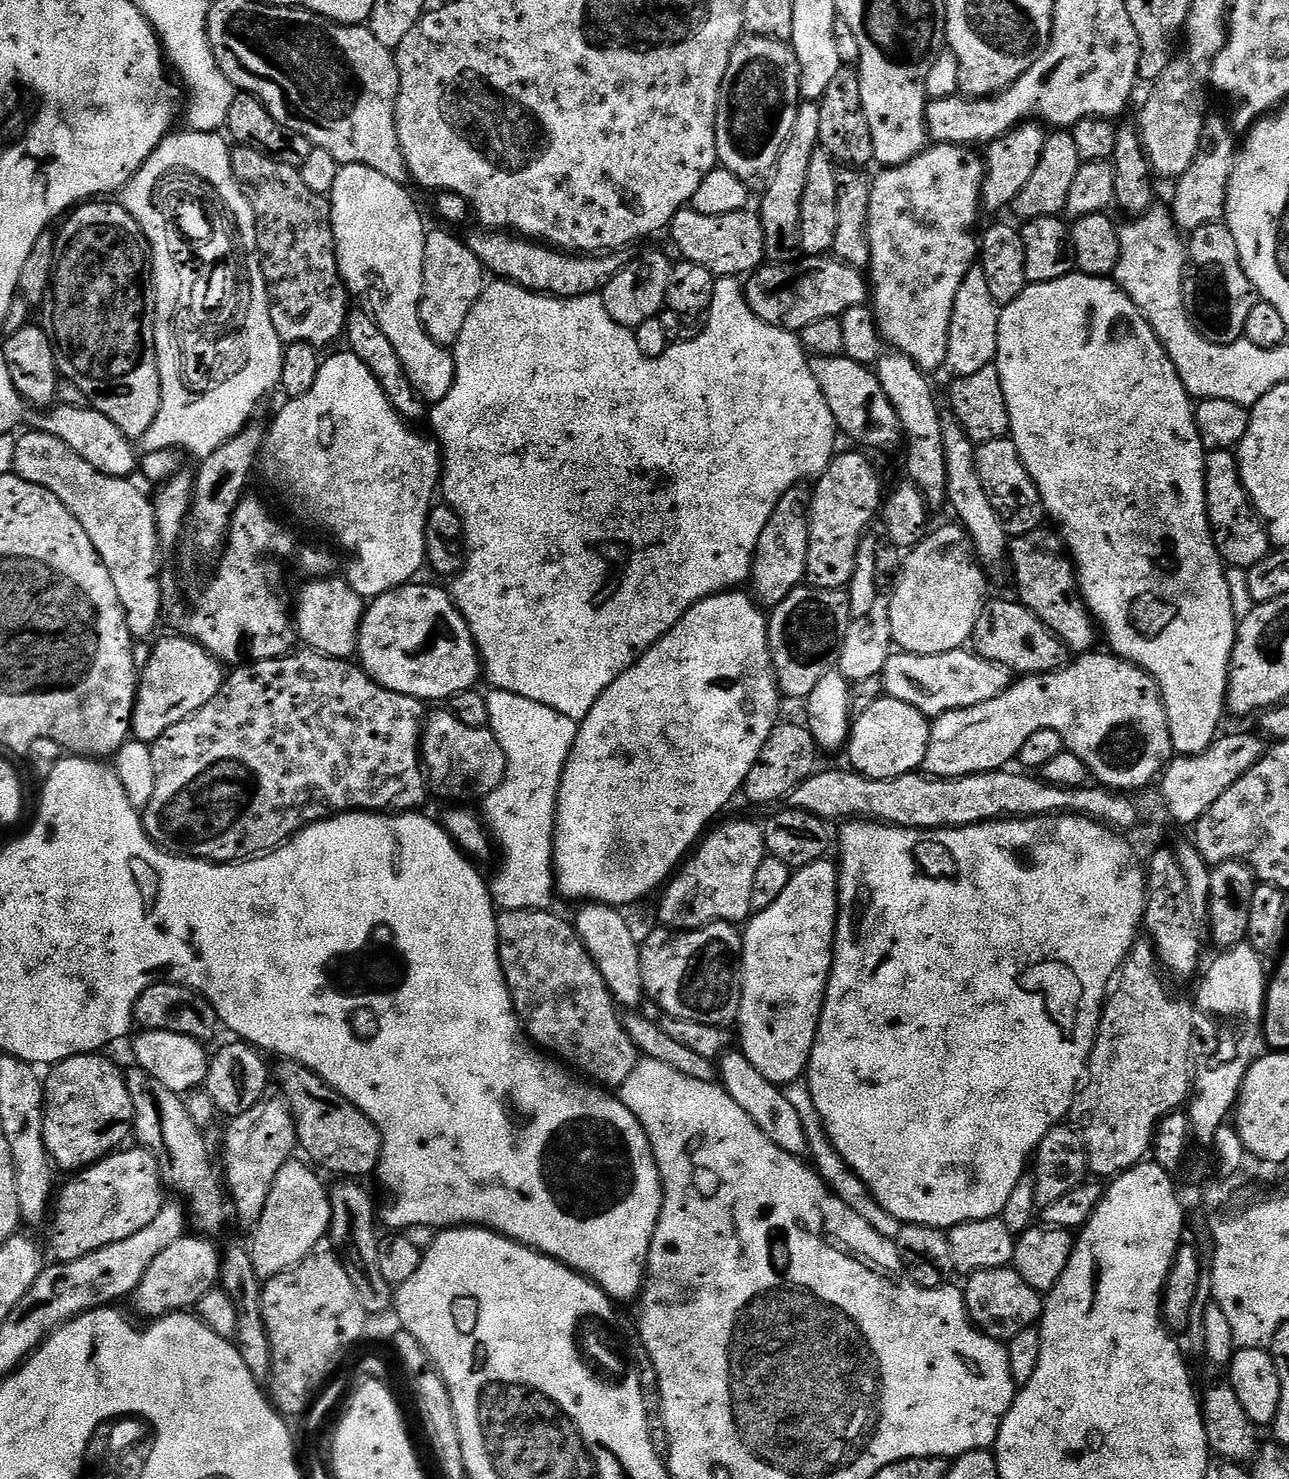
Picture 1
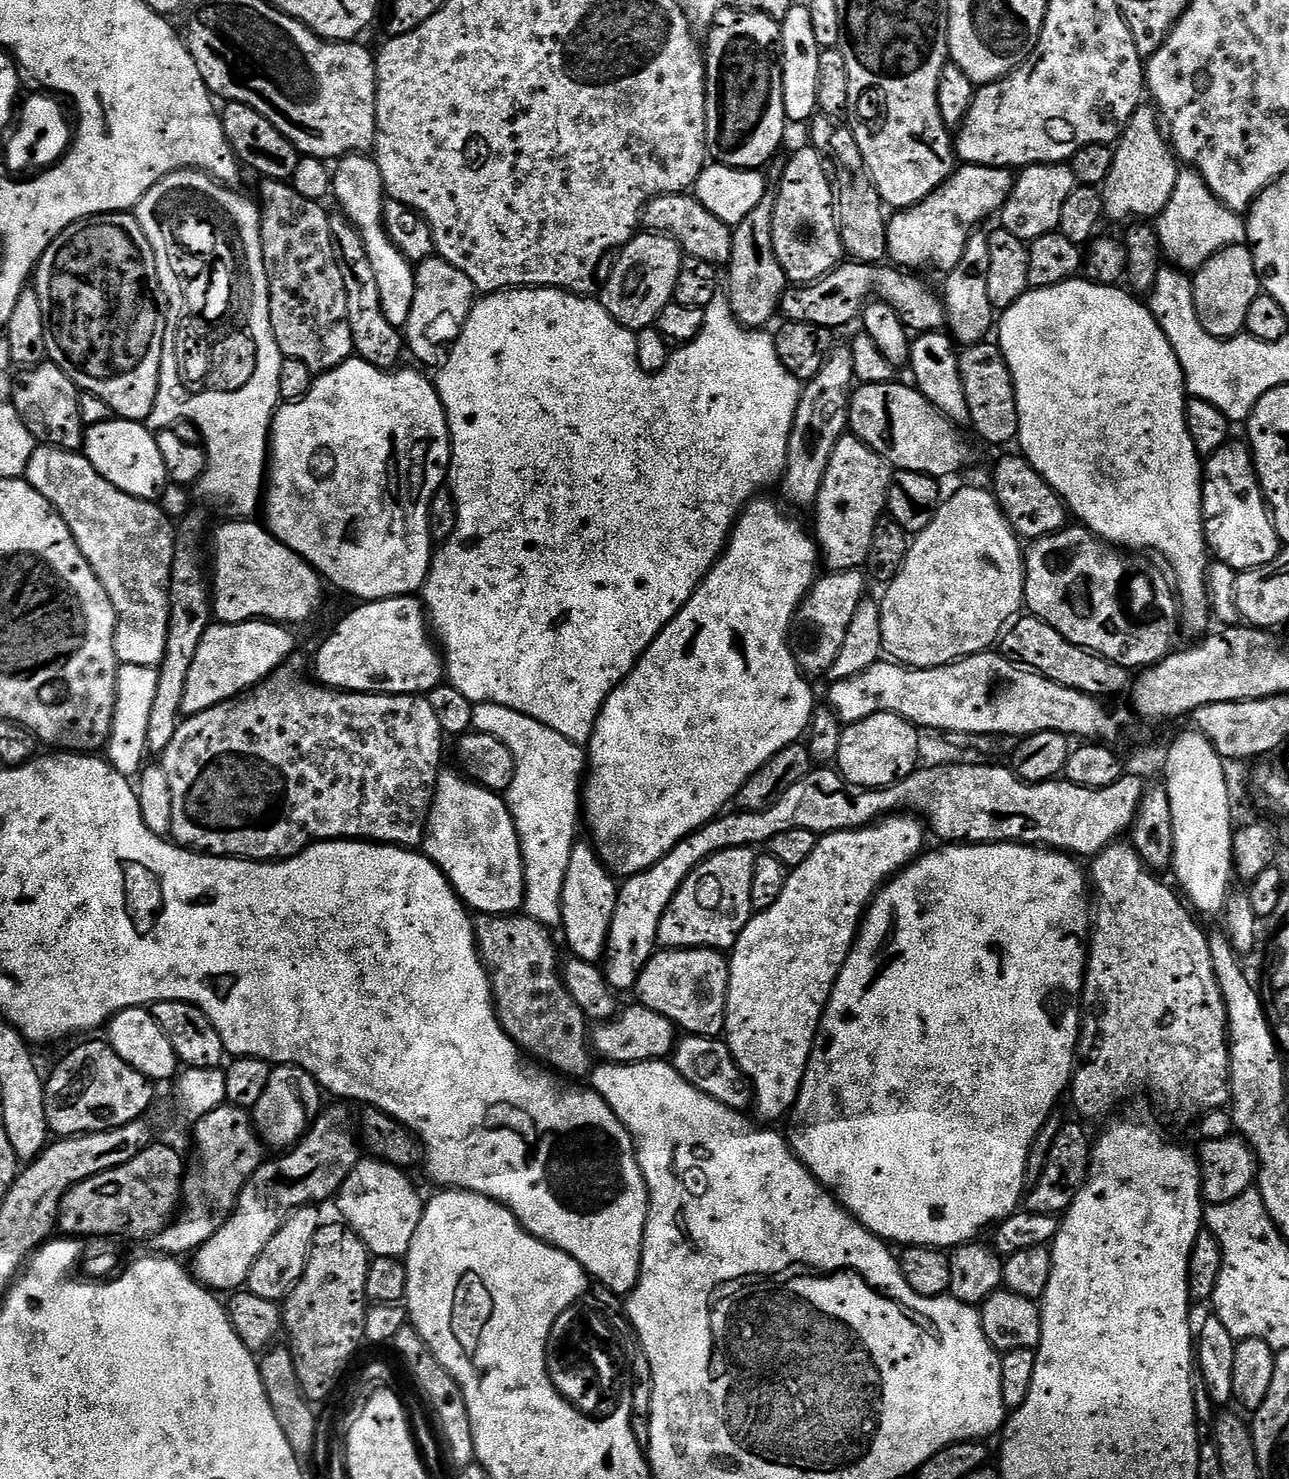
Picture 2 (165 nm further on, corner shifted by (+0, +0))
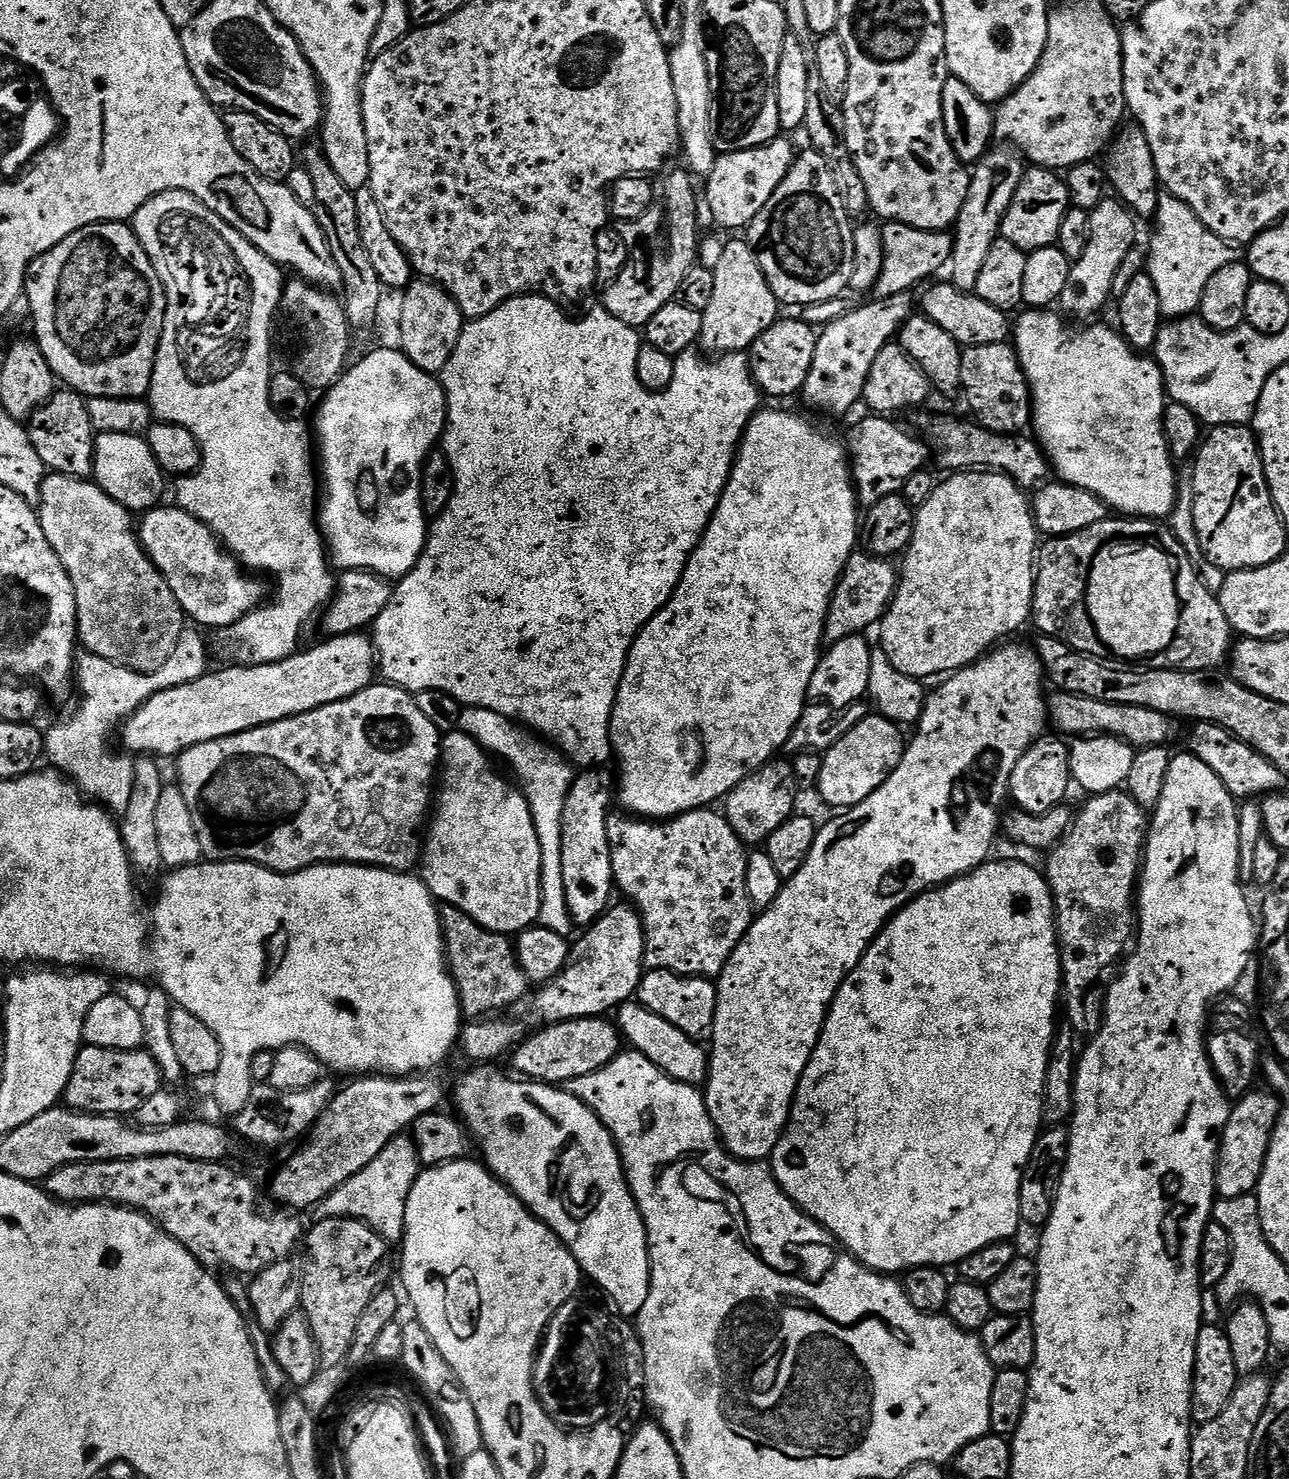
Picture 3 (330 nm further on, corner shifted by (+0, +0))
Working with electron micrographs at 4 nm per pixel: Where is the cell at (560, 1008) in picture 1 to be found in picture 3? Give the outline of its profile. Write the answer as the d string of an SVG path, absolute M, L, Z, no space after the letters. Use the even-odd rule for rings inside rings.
M440 904L440 928L444 932L444 954L448 971L460 995L460 1014L471 1022L493 1015L495 1008L512 1008L530 992L530 982L516 957L513 941L505 933L491 932L462 910Z

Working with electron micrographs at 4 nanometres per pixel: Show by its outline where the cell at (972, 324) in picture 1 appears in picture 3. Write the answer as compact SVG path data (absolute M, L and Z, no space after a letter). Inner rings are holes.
M989 151L983 160L971 169L968 181L968 197L958 214L952 236L952 256L946 265L950 283L963 292L975 292L978 286L978 274L990 254L990 246L1000 236L1000 227L1006 210L1018 190L1026 171L1026 164L1015 151Z

